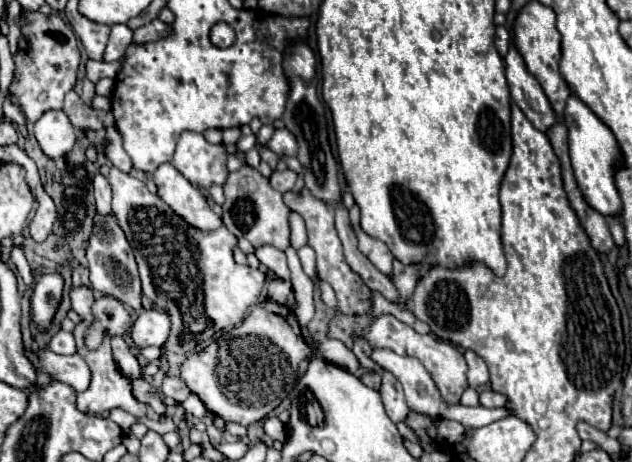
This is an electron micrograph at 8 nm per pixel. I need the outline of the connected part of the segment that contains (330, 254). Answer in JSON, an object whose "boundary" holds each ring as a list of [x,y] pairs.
{"boundary":[[[302,190],[300,196],[296,196],[292,192],[286,192],[284,194],[284,202],[286,202],[286,206],[290,210],[300,212],[300,216],[306,220],[308,246],[312,246],[314,252],[316,252],[316,272],[318,272],[318,278],[326,280],[334,288],[334,292],[338,296],[340,312],[348,314],[348,316],[370,314],[370,310],[372,310],[372,290],[364,284],[360,274],[356,274],[346,264],[346,258],[344,258],[344,252],[342,252],[342,242],[340,242],[335,228],[335,214],[332,206],[324,204],[324,202],[318,202],[308,190]]]}

